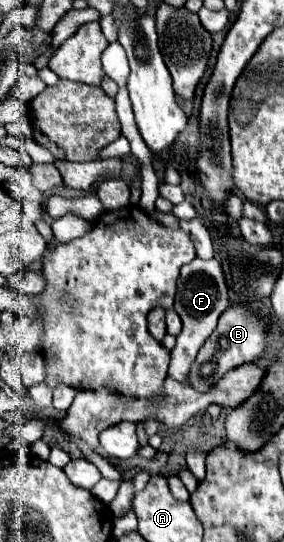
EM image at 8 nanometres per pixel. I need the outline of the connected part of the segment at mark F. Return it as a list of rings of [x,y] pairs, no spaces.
[[[194,259],[192,263],[186,263],[182,267],[178,285],[176,285],[176,297],[174,297],[174,311],[182,319],[182,333],[176,337],[176,347],[172,351],[172,361],[170,361],[170,369],[168,369],[168,375],[172,379],[186,385],[186,377],[188,377],[190,365],[194,363],[194,359],[198,355],[198,349],[204,345],[206,337],[214,331],[218,317],[222,315],[222,311],[228,305],[230,305],[228,287],[224,281],[222,267],[216,259],[208,259],[208,261]]]

